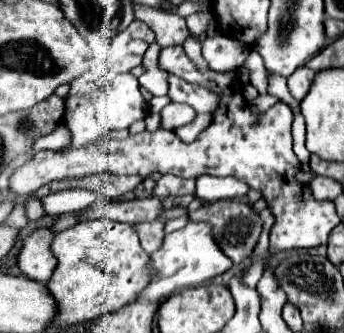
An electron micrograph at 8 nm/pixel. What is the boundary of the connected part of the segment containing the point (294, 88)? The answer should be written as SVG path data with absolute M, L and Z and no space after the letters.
M299 67L291 77L287 77L287 87L297 101L301 101L307 95L307 91L313 83L313 77L315 77L315 73L309 67Z

